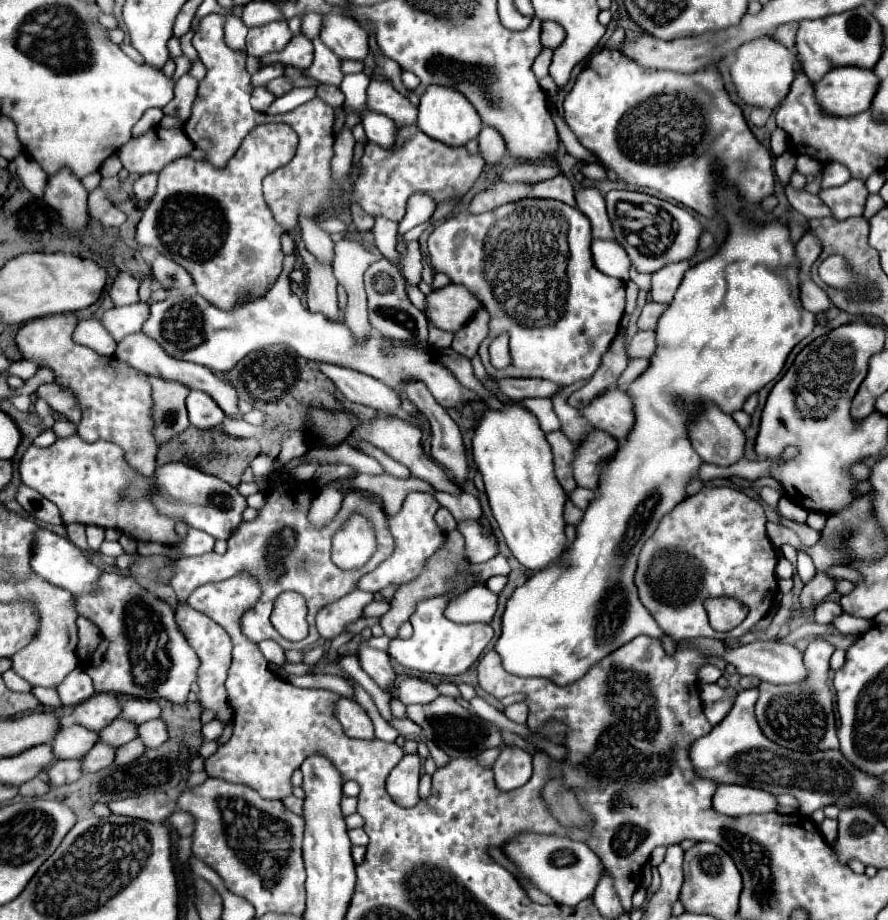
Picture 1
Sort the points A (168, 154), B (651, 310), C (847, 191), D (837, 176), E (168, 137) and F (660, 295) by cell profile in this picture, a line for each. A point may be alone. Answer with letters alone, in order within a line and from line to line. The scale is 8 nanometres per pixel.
A E
B
C
D
F

